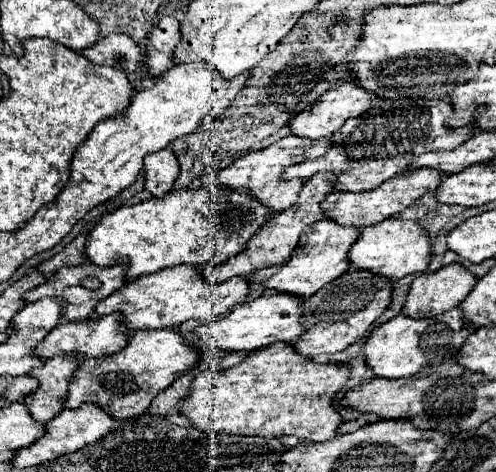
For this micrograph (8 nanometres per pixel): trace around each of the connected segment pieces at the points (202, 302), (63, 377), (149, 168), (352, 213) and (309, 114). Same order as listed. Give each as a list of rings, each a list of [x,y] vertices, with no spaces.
[[[178,265],[162,269],[152,275],[142,275],[132,279],[122,289],[112,293],[106,301],[100,301],[96,317],[108,315],[112,311],[124,313],[124,331],[140,329],[162,329],[178,327],[186,319],[214,319],[226,315],[234,305],[240,305],[248,297],[248,277],[232,277],[220,285],[210,285],[202,279],[202,269],[194,265]]]
[[[58,355],[58,357],[46,359],[46,363],[42,367],[30,371],[30,375],[40,381],[40,387],[34,393],[30,393],[30,397],[26,397],[24,403],[28,405],[28,409],[36,421],[46,423],[64,409],[64,401],[68,399],[68,383],[74,377],[76,369],[78,369],[78,355]]]
[[[164,147],[144,157],[144,177],[146,177],[144,187],[154,197],[166,195],[172,189],[178,173],[180,173],[180,165],[170,147]]]
[[[420,167],[420,169],[406,171],[398,177],[392,177],[390,181],[386,181],[386,185],[380,185],[378,189],[372,189],[372,191],[360,191],[360,193],[332,191],[322,201],[322,209],[324,209],[328,219],[334,219],[342,225],[354,225],[358,229],[364,229],[368,225],[376,225],[376,223],[392,217],[392,215],[402,213],[406,207],[410,207],[414,201],[418,201],[424,193],[436,191],[440,187],[442,179],[444,179],[444,173],[438,173],[438,169]]]
[[[342,81],[340,85],[336,85],[334,89],[326,91],[318,103],[306,111],[302,111],[300,115],[290,119],[290,129],[294,135],[298,137],[310,137],[310,139],[322,139],[322,137],[332,137],[332,133],[336,133],[338,129],[342,129],[344,121],[348,121],[350,117],[360,117],[362,113],[366,113],[374,101],[376,101],[376,93],[366,91],[362,85],[358,85],[358,81]]]

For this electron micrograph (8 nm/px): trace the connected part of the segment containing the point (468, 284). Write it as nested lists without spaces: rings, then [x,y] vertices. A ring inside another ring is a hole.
[[[452,263],[452,265],[444,265],[440,271],[436,273],[426,273],[420,275],[412,281],[410,293],[406,297],[406,305],[404,305],[404,313],[408,317],[434,317],[440,315],[442,311],[448,311],[452,307],[458,307],[462,303],[462,299],[466,299],[466,295],[474,289],[474,285],[478,283],[478,277],[474,273],[470,273],[464,265],[460,263]]]

